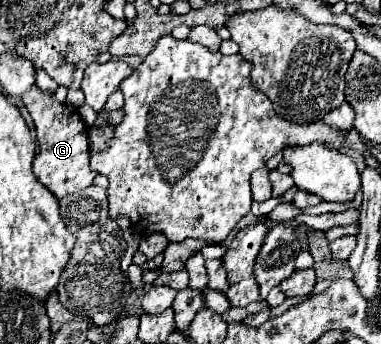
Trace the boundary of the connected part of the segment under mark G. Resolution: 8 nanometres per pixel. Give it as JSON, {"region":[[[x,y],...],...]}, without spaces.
{"region":[[[38,87],[24,93],[24,105],[32,115],[36,125],[36,141],[40,145],[40,153],[34,159],[34,175],[38,181],[56,197],[62,199],[64,195],[76,193],[92,185],[96,173],[88,165],[88,127],[80,119],[78,111],[58,103],[56,97],[48,91],[40,91]]]}

